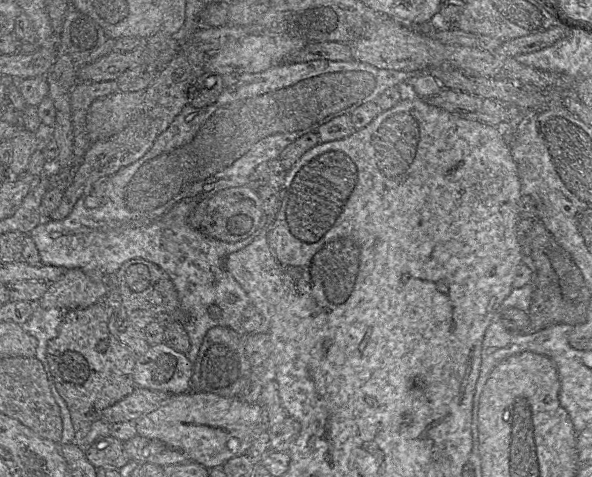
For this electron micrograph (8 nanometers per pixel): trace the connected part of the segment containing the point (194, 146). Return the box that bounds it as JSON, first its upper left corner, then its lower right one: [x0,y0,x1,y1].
[30,60,409,363]

